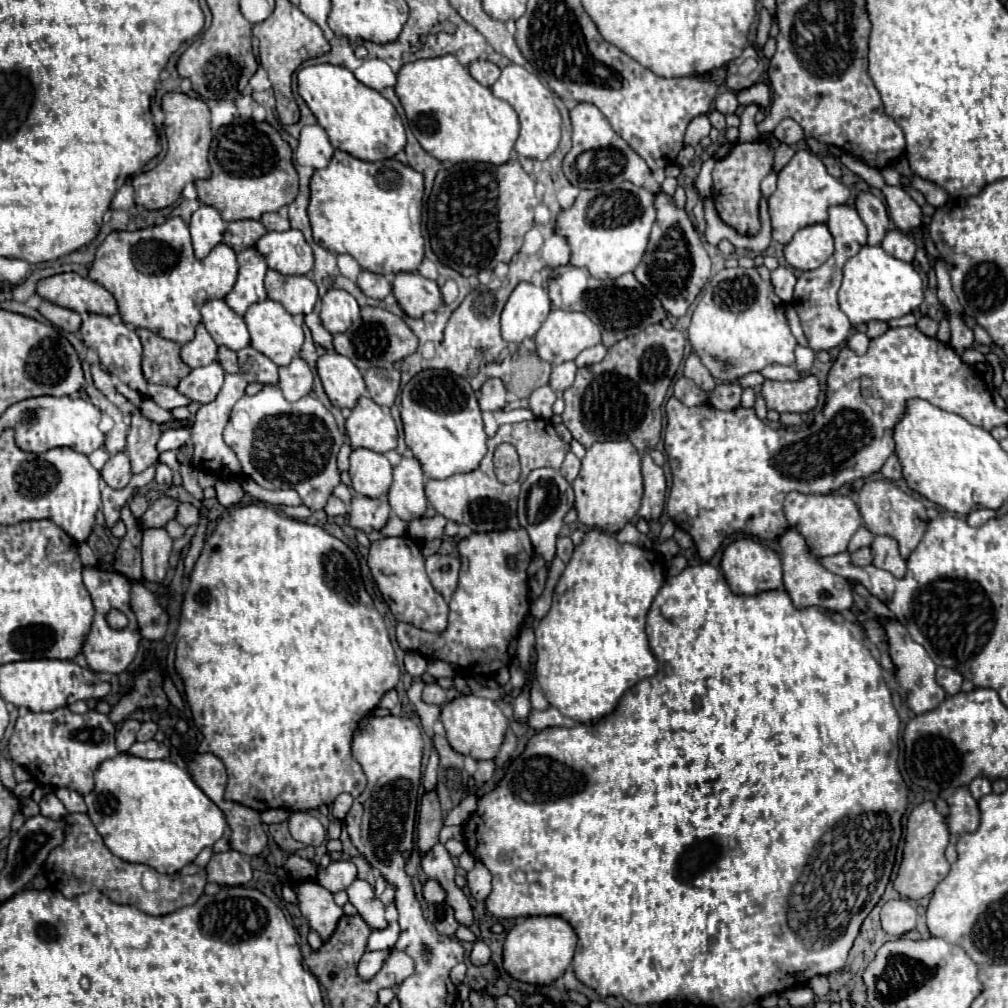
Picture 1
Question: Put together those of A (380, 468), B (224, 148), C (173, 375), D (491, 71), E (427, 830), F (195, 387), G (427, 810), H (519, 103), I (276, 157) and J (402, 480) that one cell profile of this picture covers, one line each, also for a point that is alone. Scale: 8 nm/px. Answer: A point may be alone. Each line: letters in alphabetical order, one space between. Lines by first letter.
A
B I
C
D
E G
F
H
J

